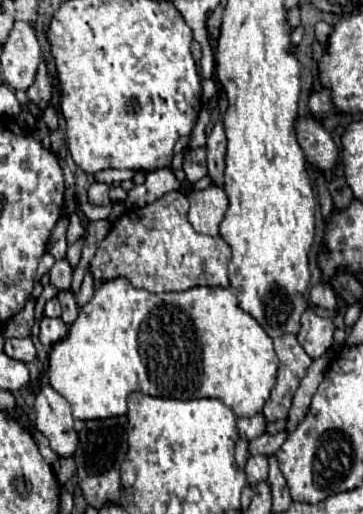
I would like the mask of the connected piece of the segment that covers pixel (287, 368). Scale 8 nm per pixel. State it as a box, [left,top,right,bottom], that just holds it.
[264,336,312,422]

